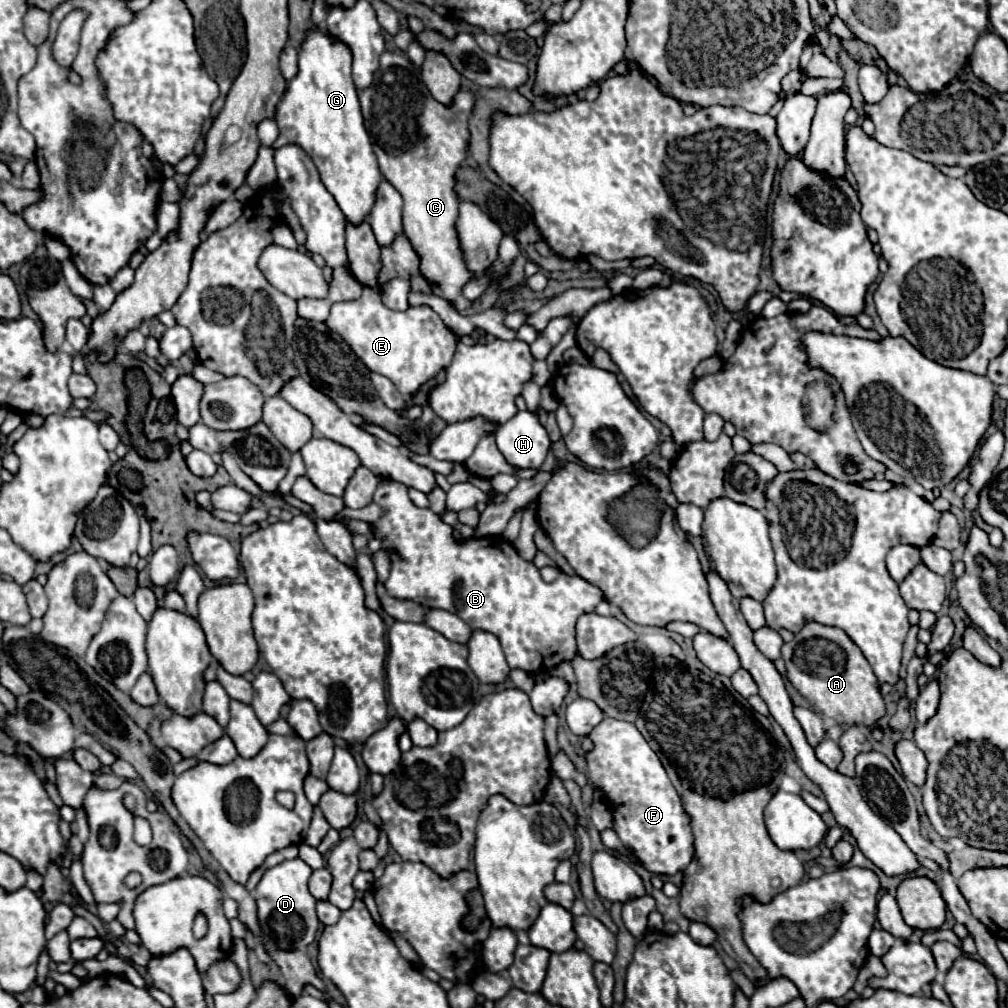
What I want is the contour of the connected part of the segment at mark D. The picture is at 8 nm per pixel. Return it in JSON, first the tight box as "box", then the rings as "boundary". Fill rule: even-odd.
{"box":[255,857,319,951],"boundary":[[[297,857],[297,859],[283,861],[283,863],[267,869],[255,887],[259,923],[279,949],[305,951],[307,945],[315,939],[319,919],[315,913],[315,899],[311,897],[311,893],[307,889],[309,875],[311,875],[311,867]]]}

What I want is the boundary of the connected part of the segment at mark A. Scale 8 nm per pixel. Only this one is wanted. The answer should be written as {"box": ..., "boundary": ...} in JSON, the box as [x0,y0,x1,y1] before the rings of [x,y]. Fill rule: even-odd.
{"box":[783,623,885,727],"boundary":[[[807,623],[791,643],[783,645],[783,659],[787,665],[787,679],[791,681],[791,685],[805,699],[809,699],[821,711],[821,715],[835,719],[839,725],[873,727],[885,715],[885,701],[879,691],[879,679],[875,677],[869,661],[863,657],[859,647],[847,637],[843,629],[825,627],[819,623]],[[819,637],[837,643],[843,649],[843,659],[833,657],[833,653],[823,653],[823,649],[805,653],[807,641]]]}

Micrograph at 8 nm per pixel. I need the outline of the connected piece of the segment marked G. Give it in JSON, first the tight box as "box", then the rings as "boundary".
{"box":[271,31,383,225],"boundary":[[[309,31],[307,39],[301,45],[301,53],[299,53],[299,73],[287,83],[287,91],[275,111],[275,121],[277,121],[281,133],[279,133],[277,141],[271,145],[271,149],[279,149],[289,143],[299,145],[313,159],[323,185],[333,195],[333,199],[337,201],[337,205],[343,211],[343,215],[347,217],[347,221],[353,225],[367,221],[367,217],[375,205],[377,187],[379,187],[383,175],[379,173],[379,165],[375,161],[371,139],[363,125],[357,89],[351,79],[351,53],[343,43],[335,41],[329,33]]]}

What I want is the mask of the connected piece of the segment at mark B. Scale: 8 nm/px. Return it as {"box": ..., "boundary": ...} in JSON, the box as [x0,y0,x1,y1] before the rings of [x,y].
{"box":[351,479,603,673],"boundary":[[[381,479],[373,501],[385,509],[385,515],[375,523],[351,521],[351,529],[355,533],[375,531],[377,537],[383,537],[383,549],[393,549],[393,569],[389,579],[385,581],[385,589],[391,597],[411,599],[431,609],[445,609],[461,617],[473,631],[489,631],[493,633],[507,657],[511,669],[523,669],[525,673],[551,673],[559,663],[573,661],[577,655],[575,649],[575,621],[583,613],[593,613],[597,603],[603,599],[601,589],[583,581],[579,575],[565,575],[559,571],[559,577],[553,583],[545,583],[541,579],[539,569],[519,557],[513,545],[509,545],[503,537],[471,537],[467,541],[453,539],[453,527],[445,525],[431,509],[419,509],[407,495],[407,487],[403,483]]]}

